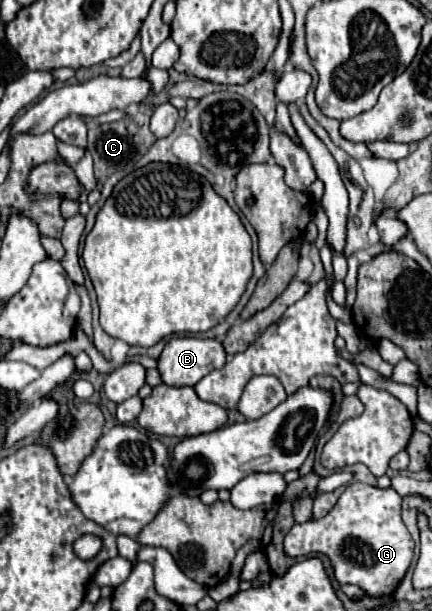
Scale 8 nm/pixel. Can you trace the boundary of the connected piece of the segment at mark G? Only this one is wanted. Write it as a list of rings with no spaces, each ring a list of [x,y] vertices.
[[[348,486],[339,497],[337,505],[321,519],[295,523],[291,531],[285,535],[285,553],[291,557],[299,555],[327,555],[333,563],[335,577],[339,585],[353,583],[359,585],[367,595],[391,595],[403,575],[407,573],[413,559],[413,539],[403,523],[402,497],[393,489],[360,489],[360,486]]]

